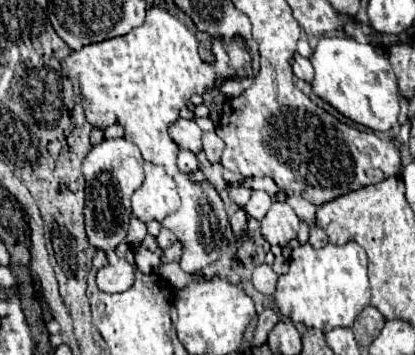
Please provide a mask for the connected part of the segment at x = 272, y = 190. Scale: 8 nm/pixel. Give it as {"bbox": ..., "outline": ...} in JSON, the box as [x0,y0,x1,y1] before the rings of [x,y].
{"bbox":[243,177,286,201],"outline":[[[269,177],[250,178],[243,183],[252,190],[263,190],[270,196],[278,198],[279,201],[286,199],[286,194],[277,186],[277,184]]]}

